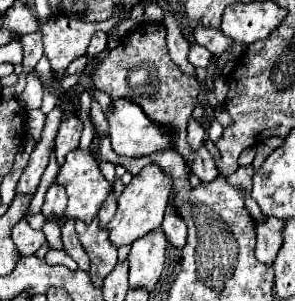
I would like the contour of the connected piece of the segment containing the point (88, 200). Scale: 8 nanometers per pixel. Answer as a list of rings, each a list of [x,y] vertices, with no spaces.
[[[75,149],[67,155],[57,183],[67,191],[69,217],[81,221],[93,221],[107,195],[113,191],[113,185],[101,173],[95,157],[83,149]]]

